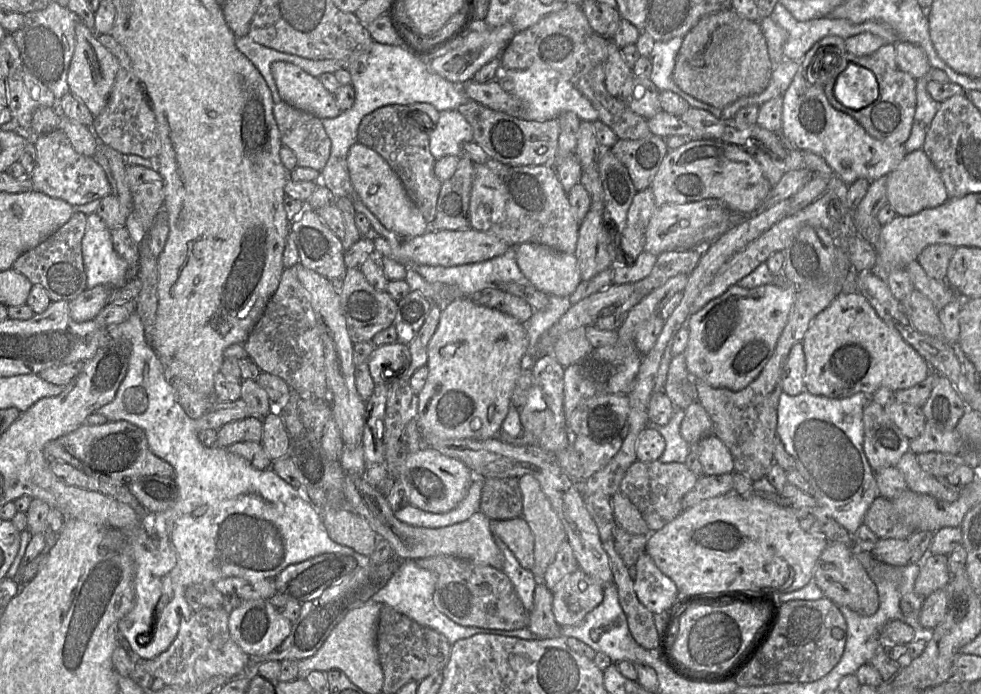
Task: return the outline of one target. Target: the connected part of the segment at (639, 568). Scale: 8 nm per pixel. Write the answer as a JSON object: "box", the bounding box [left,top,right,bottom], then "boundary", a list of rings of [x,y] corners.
{"box":[634,552,679,614],"boundary":[[[644,552],[635,563],[634,591],[640,603],[653,614],[669,612],[679,597],[675,583],[663,574]]]}

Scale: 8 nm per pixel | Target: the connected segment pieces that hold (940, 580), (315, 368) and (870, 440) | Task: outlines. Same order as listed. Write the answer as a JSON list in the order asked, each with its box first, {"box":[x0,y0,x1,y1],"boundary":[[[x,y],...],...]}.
[{"box":[914,554,951,599],"boundary":[[[927,554],[920,563],[920,572],[914,584],[918,596],[925,599],[936,590],[946,588],[951,577],[947,560],[947,555]]]},{"box":[243,266,329,399],"boundary":[[[294,266],[283,270],[277,290],[243,345],[261,372],[279,376],[302,398],[329,399],[320,331]]]},{"box":[863,400,910,472],"boundary":[[[871,400],[863,409],[864,441],[863,449],[874,472],[882,468],[896,466],[900,458],[910,451],[910,439],[890,420],[884,407]]]}]

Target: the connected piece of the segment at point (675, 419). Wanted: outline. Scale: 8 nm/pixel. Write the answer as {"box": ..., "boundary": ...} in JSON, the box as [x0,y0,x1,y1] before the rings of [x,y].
{"box":[648,409,690,463],"boundary":[[[674,409],[668,424],[660,426],[649,423],[648,427],[657,430],[665,439],[666,446],[663,454],[658,459],[662,463],[685,463],[690,453],[690,445],[684,440],[680,432],[681,422],[685,416],[683,409]]]}

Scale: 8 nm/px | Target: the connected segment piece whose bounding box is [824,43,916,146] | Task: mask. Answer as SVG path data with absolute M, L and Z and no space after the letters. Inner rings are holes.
M892 43L880 47L869 55L857 56L850 52L843 55L840 62L834 66L831 77L824 86L825 95L830 104L837 110L852 116L864 130L873 138L892 146L904 145L908 140L916 110L916 79L909 73L902 71L896 63L895 45ZM855 63L872 71L877 79L879 96L872 104L860 110L853 110L837 100L834 87L838 75L843 68Z

